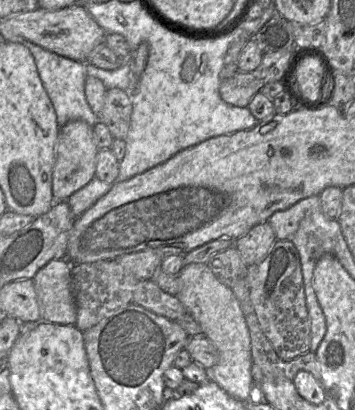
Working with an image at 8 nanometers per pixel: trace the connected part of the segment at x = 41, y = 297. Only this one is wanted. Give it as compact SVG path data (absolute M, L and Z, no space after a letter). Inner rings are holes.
M68 259L49 261L32 278L44 321L75 325L76 305L72 292Z

